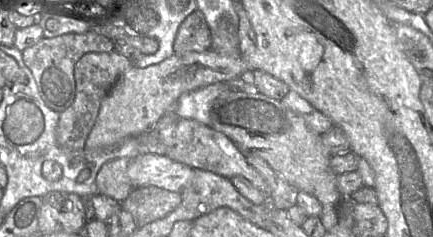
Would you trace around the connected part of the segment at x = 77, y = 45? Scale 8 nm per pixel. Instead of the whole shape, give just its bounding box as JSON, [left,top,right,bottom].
[22,31,114,113]

